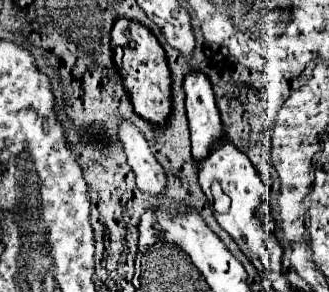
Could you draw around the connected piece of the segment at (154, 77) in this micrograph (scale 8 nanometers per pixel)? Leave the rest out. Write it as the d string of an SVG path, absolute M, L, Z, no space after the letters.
M117 19L111 35L113 35L113 41L111 41L113 47L123 49L121 73L123 73L123 85L131 99L133 111L139 117L147 119L153 127L163 127L173 109L173 105L171 105L171 71L167 65L165 51L159 47L159 41L155 39L155 35L137 21Z

